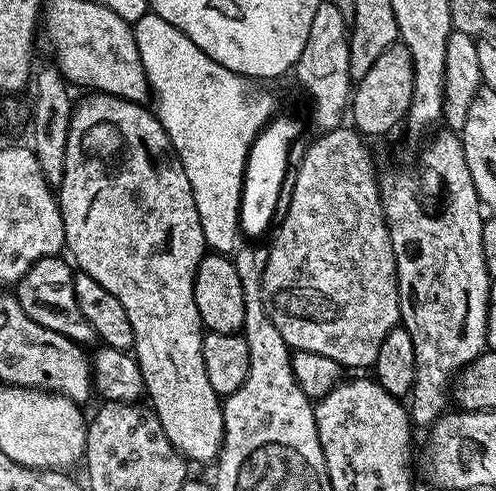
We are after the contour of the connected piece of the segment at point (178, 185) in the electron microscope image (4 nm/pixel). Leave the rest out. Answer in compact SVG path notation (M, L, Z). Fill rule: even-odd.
M91 92L88 95L88 98L83 98L80 102L78 99L77 105L72 109L69 140L65 144L65 172L61 184L57 188L59 211L61 220L65 224L66 253L70 255L74 265L82 273L93 276L93 280L97 280L97 284L101 284L101 288L105 288L105 292L110 292L113 296L117 296L117 300L121 300L121 308L125 308L125 316L129 316L129 324L133 324L133 336L135 337L133 357L143 373L145 398L151 410L155 412L157 420L160 421L161 428L164 429L164 436L172 442L188 463L214 463L219 457L219 449L223 446L223 403L220 394L213 388L213 384L209 384L209 372L203 360L205 327L197 312L195 273L208 245L201 232L201 216L197 216L197 204L193 204L193 188L189 188L189 176L185 176L185 172L181 168L181 160L175 155L175 149L165 128L146 105L102 92Z

